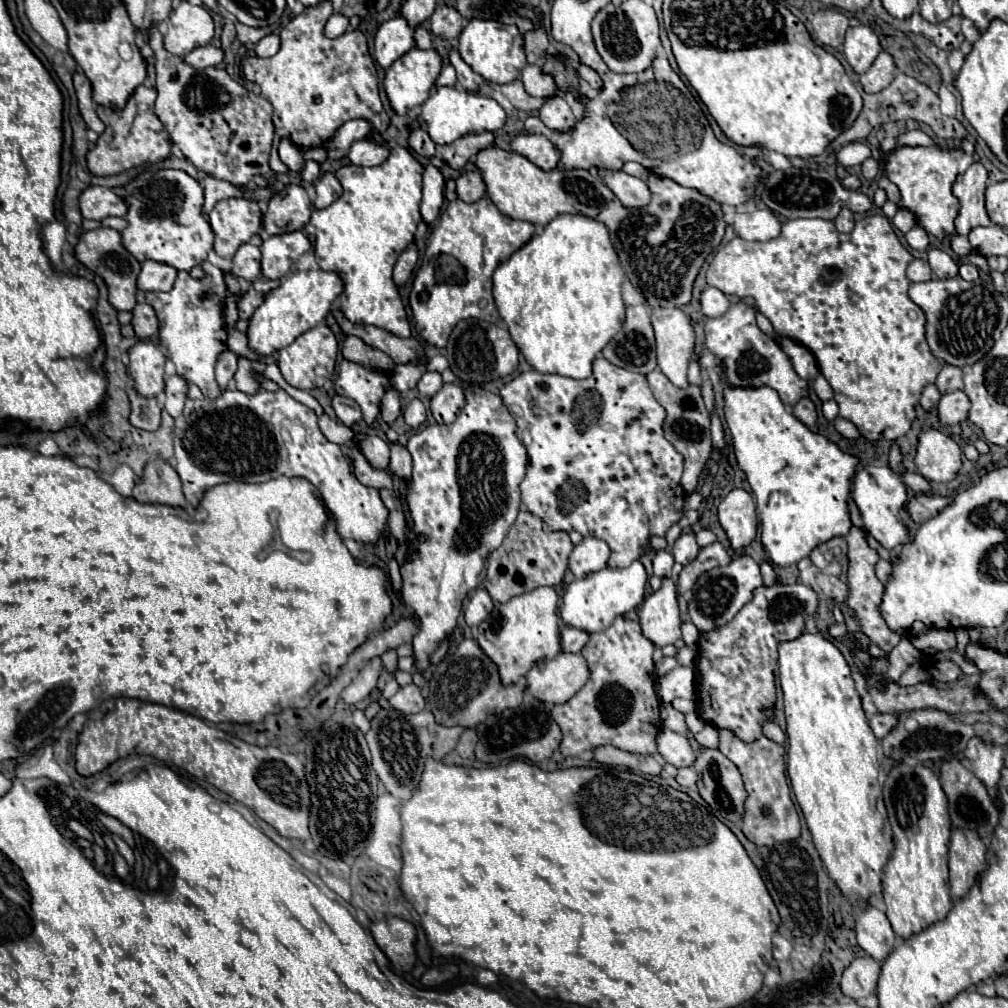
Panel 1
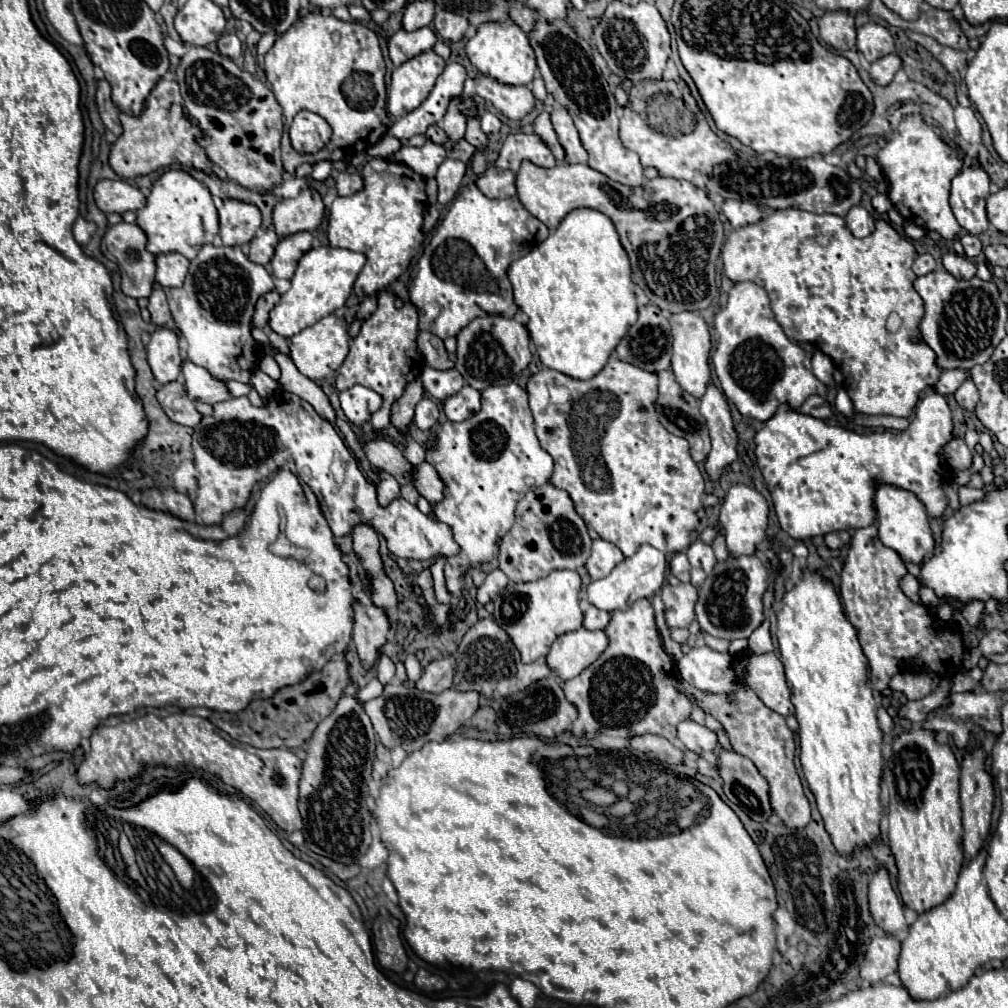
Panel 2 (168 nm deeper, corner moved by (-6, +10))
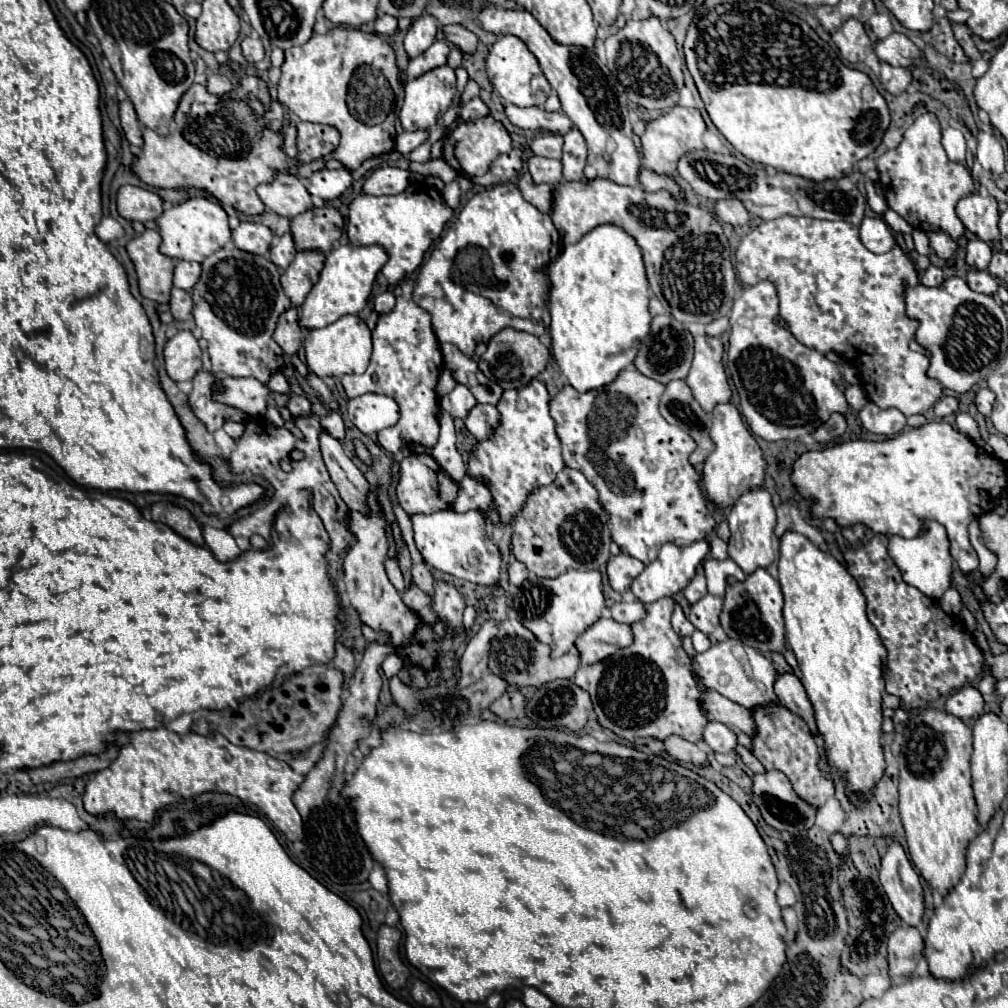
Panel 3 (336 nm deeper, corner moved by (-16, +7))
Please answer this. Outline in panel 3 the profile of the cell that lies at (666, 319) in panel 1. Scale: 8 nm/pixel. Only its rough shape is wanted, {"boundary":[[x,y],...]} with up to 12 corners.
{"boundary":[[696,336],[686,384],[710,414],[732,398],[722,342]]}

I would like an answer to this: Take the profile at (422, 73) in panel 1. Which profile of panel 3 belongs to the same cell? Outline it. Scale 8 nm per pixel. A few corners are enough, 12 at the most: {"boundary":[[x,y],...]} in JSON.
{"boundary":[[440,66],[406,84],[404,130],[428,130],[456,96],[456,74]]}

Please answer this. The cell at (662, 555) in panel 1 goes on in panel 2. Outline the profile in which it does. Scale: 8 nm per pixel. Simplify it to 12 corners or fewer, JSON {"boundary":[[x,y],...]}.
{"boundary":[[682,551],[670,557],[670,571],[682,583],[690,581],[690,565]]}

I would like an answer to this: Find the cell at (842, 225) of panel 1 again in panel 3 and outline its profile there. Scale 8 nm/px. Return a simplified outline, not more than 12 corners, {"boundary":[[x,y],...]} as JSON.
{"boundary":[[878,216],[860,224],[860,240],[874,254],[894,246],[892,230]]}

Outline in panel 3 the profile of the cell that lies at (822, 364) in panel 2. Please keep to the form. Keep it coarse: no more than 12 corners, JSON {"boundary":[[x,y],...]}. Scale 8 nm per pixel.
{"boundary":[[850,386],[846,400],[856,412],[868,402],[862,386]]}

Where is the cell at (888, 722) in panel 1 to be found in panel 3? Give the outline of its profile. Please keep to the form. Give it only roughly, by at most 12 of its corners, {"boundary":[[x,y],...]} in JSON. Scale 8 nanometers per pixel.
{"boundary":[[964,686],[946,702],[946,712],[968,720],[982,714],[984,700]]}

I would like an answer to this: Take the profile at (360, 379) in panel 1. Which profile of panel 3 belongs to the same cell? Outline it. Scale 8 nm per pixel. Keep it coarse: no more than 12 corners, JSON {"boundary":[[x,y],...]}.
{"boundary":[[414,280],[372,330],[364,374],[342,376],[348,398],[390,396],[388,452],[432,448],[440,434],[444,368],[430,314],[412,302]]}

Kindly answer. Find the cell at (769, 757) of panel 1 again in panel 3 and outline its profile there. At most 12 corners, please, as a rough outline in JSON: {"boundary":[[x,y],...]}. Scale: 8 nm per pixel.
{"boundary":[[754,708],[754,756],[812,806],[834,796],[808,724]]}

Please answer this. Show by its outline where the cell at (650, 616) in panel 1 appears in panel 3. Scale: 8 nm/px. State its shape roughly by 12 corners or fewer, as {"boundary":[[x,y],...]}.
{"boundary":[[706,594],[690,606],[690,622],[704,634],[720,626],[722,598]]}

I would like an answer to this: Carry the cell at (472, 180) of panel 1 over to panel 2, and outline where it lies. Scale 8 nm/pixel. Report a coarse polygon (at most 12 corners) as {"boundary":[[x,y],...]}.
{"boundary":[[490,167],[476,187],[490,199],[516,195],[514,173]]}

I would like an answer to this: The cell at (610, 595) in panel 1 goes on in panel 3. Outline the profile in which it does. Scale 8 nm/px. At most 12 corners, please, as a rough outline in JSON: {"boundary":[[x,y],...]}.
{"boundary":[[708,540],[666,542],[630,590],[644,604],[688,586]]}

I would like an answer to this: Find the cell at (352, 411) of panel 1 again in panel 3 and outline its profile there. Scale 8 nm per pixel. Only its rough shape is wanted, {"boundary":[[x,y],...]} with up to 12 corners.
{"boundary":[[380,394],[348,400],[348,418],[376,434],[400,418],[396,402]]}

